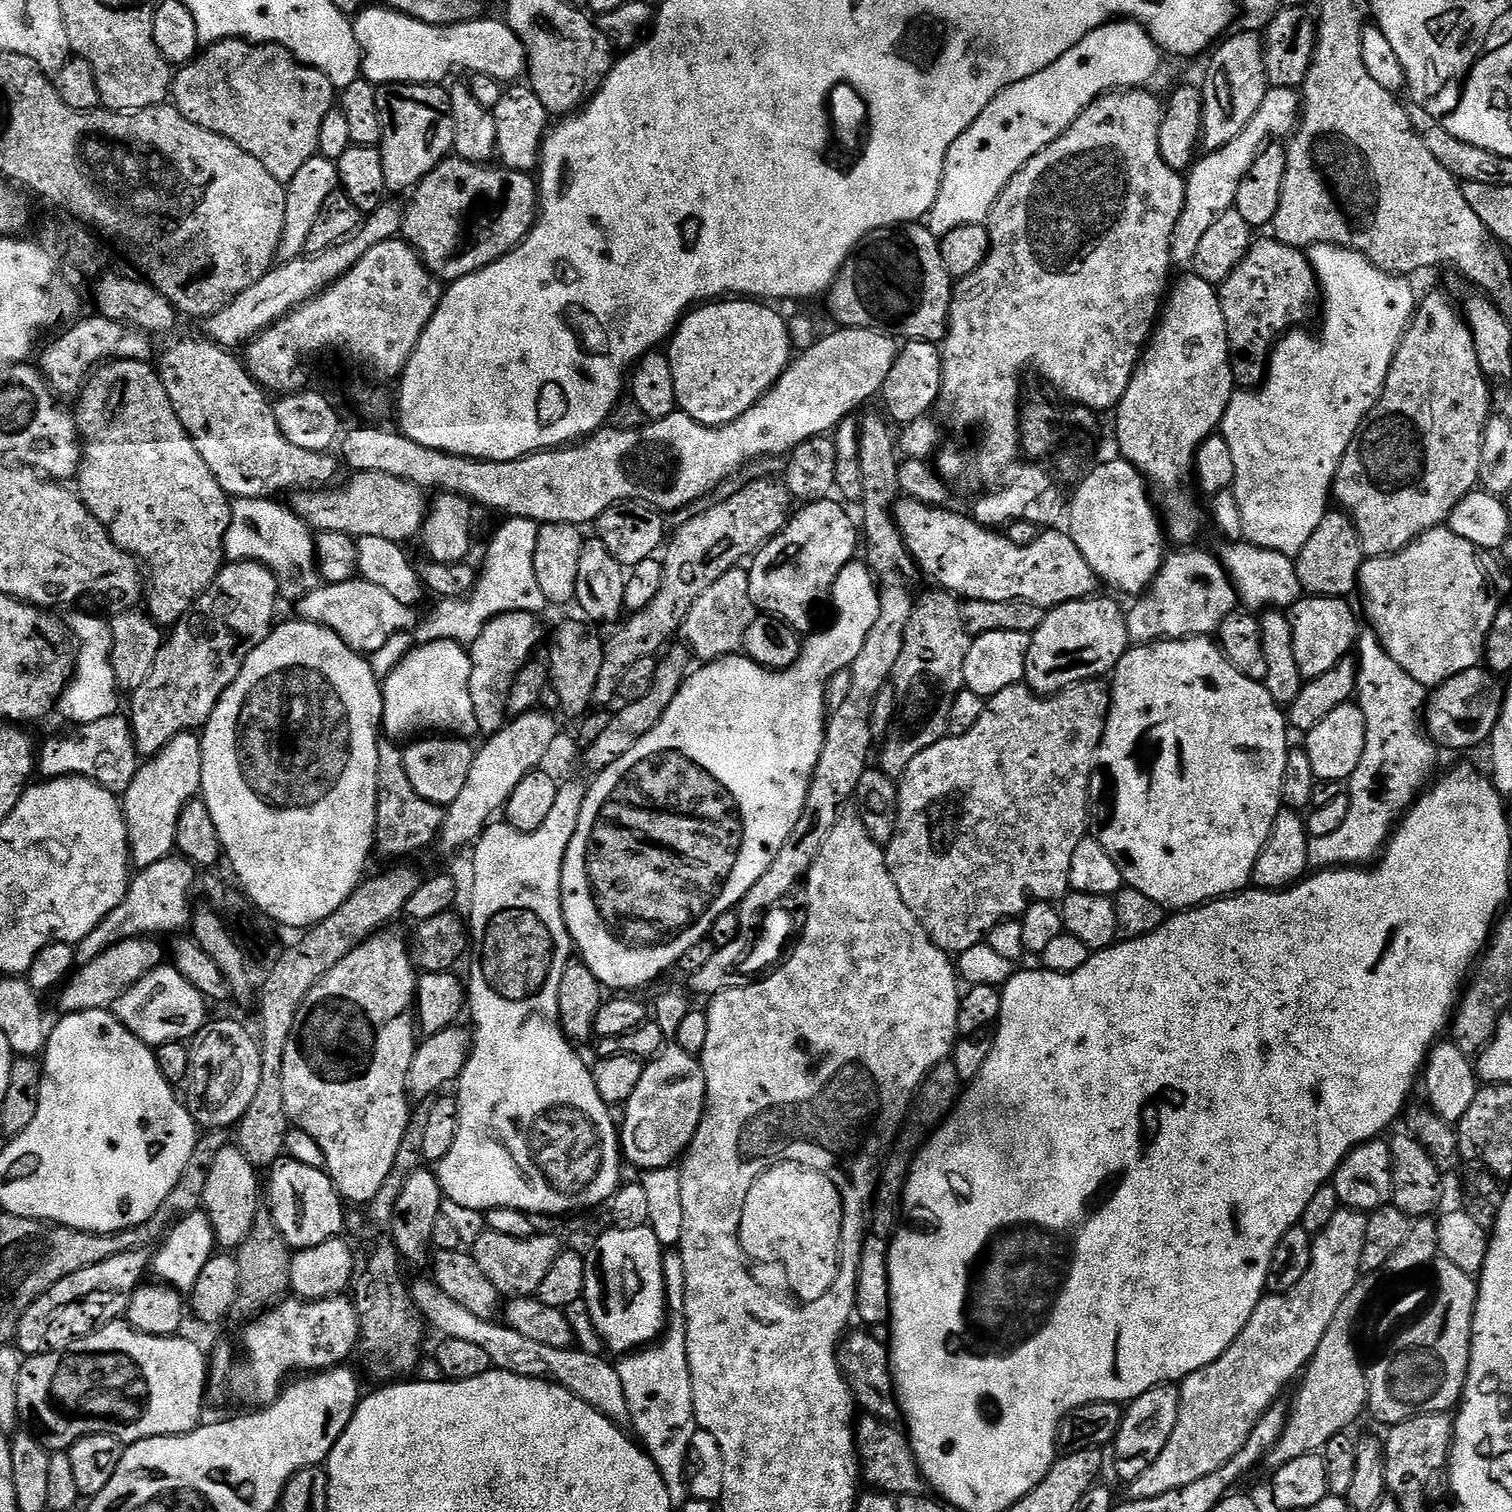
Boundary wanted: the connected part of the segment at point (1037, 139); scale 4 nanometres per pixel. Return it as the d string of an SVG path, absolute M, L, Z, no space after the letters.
M1121 18L1086 34L1086 38L1082 38L1078 46L1070 46L1054 66L1046 66L1046 70L1038 70L1031 78L1014 82L1014 86L1006 86L1006 90L974 118L958 142L950 146L938 198L928 211L926 227L939 238L958 226L984 224L1010 178L1014 178L1034 154L1057 140L1099 96L1147 85L1147 80L1159 70L1160 59L1162 53L1148 31L1132 20Z

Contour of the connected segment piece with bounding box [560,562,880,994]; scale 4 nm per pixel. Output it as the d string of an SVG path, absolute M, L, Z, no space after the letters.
M853 562L853 563L851 563L851 564L848 564L848 565L846 565L846 567L844 567L844 569L843 569L843 570L842 570L842 574L838 574L838 578L837 578L837 579L836 579L836 581L835 581L835 582L834 582L834 586L833 586L833 587L832 587L832 595L831 595L831 597L830 597L830 604L833 604L833 606L834 606L834 607L836 607L836 608L837 608L837 610L838 610L838 611L840 611L840 613L838 613L838 614L837 614L837 616L836 616L836 621L834 621L834 622L833 622L833 624L832 624L832 628L828 628L828 629L826 629L826 630L825 630L825 632L816 632L816 633L814 633L814 634L813 634L813 636L812 636L812 637L810 637L810 638L809 638L809 640L808 640L808 637L807 637L807 639L805 639L805 640L804 640L804 641L803 641L803 644L802 644L802 647L801 647L801 649L800 649L800 657L799 657L799 658L797 658L797 659L796 659L796 661L795 661L795 662L794 662L794 666L790 666L790 667L789 667L789 668L786 668L786 669L784 669L784 671L782 671L782 672L773 672L773 671L772 671L772 669L770 669L770 668L763 668L763 667L762 667L762 666L758 666L758 665L757 665L757 664L756 664L756 663L755 663L755 662L754 662L754 661L752 661L752 660L751 660L751 659L750 659L750 657L749 657L749 656L746 656L746 655L743 655L743 654L737 654L737 655L735 655L735 656L724 656L724 657L723 657L723 658L722 658L722 659L721 659L721 660L710 660L710 661L707 661L707 662L704 662L704 663L701 663L701 664L700 664L700 665L699 665L699 667L700 667L700 669L698 669L698 670L697 670L697 672L696 672L696 669L695 669L695 671L693 671L693 672L692 672L692 673L691 673L691 675L689 675L689 676L688 676L688 677L687 677L687 679L685 679L685 681L684 681L684 684L683 684L683 685L682 685L682 686L681 686L681 688L680 688L680 689L679 689L679 690L678 690L678 694L677 694L677 695L676 695L676 697L675 697L675 698L674 698L674 702L670 702L670 706L669 706L669 707L668 707L668 709L667 709L667 710L666 710L666 714L662 714L662 718L661 718L661 719L660 719L660 721L659 721L659 722L658 722L658 726L654 726L654 730L650 730L650 734L646 734L646 738L642 738L642 742L638 742L638 746L633 746L633 748L631 748L631 750L630 750L630 754L622 754L622 758L618 758L618 762L614 762L614 763L613 763L613 764L612 764L612 765L611 765L611 766L610 766L610 767L608 767L608 768L606 768L606 769L604 769L604 771L603 771L603 772L601 772L601 773L599 773L599 775L597 775L597 776L596 776L596 777L595 777L595 779L593 779L593 780L596 780L596 781L594 781L594 782L593 782L593 781L591 781L591 783L589 783L589 784L588 784L588 793L587 793L587 794L586 794L586 798L585 798L585 799L584 799L584 801L583 801L583 802L582 802L582 814L578 814L578 830L574 830L574 838L570 838L570 846L569 846L569 847L568 847L568 849L567 849L567 850L566 850L566 858L565 858L565 859L564 859L564 865L563 865L563 866L562 866L562 886L561 886L561 887L560 887L560 897L561 897L561 898L562 898L562 914L563 914L563 915L564 915L564 921L565 921L565 922L566 922L566 926L567 926L567 927L568 927L568 933L569 933L569 934L571 934L571 936L572 936L572 942L573 942L573 945L574 945L574 948L575 948L575 951L576 951L576 952L577 952L577 953L578 953L578 956L579 956L579 959L581 959L581 960L583 960L583 961L584 961L584 964L585 964L585 966L586 966L586 967L587 967L587 968L588 968L588 969L589 969L589 970L590 970L590 974L594 974L594 978L598 978L598 982L599 982L599 983L600 983L600 985L601 985L601 986L603 986L603 987L604 987L604 988L605 988L605 989L608 989L608 990L611 990L611 988L616 988L616 989L612 989L612 990L615 990L615 991L616 991L616 992L617 992L617 993L620 993L620 994L628 994L628 993L631 993L631 992L632 992L632 991L633 991L633 990L640 990L640 989L636 989L636 988L644 988L644 987L646 987L646 986L647 986L647 984L652 984L652 983L654 983L654 982L655 982L655 980L656 980L656 979L658 979L658 978L659 978L659 976L660 976L660 975L662 975L662 974L663 974L663 972L664 972L664 971L666 971L666 970L667 970L667 968L673 968L673 969L675 969L675 968L676 968L676 967L677 967L677 965L679 965L679 962L680 962L680 959L681 959L681 958L682 958L682 954L686 954L686 950L690 950L690 946L694 946L694 942L702 942L702 941L703 941L703 940L705 940L705 938L706 938L706 937L707 937L707 936L708 936L708 935L709 935L709 933L711 933L711 931L712 931L712 927L713 927L713 926L714 926L714 922L718 922L718 918L719 918L719 917L720 917L720 916L721 916L721 915L722 915L722 914L726 914L726 913L727 913L727 912L730 912L730 911L733 911L733 909L735 909L735 908L736 908L736 907L737 907L737 905L739 905L739 903L740 903L740 899L741 899L741 898L743 898L743 896L745 896L745 894L747 894L747 892L748 892L748 891L749 891L749 890L750 890L750 886L754 886L754 882L758 882L758 878L762 878L762 874L766 874L766 870L770 870L770 862L774 862L774 858L778 858L778 850L782 850L782 846L783 846L783 845L784 845L784 843L785 843L785 842L786 842L786 838L790 838L790 834L791 834L791 833L792 833L792 831L793 831L793 830L794 830L794 826L798 826L798 818L799 818L799 817L800 817L800 815L801 815L801 814L802 814L802 810L803 810L803 809L804 809L804 807L805 807L805 806L806 806L806 794L807 794L807 793L808 793L808 787L809 787L809 786L810 786L810 782L811 782L811 781L812 781L812 772L813 772L813 771L814 771L814 769L816 769L816 766L817 766L817 764L818 764L818 758L819 758L819 757L820 757L820 755L821 755L821 754L822 754L822 746L823 746L823 745L824 745L824 729L825 729L825 727L826 727L826 705L825 705L825 683L826 683L826 682L827 682L827 681L828 681L828 680L829 680L829 679L831 679L831 677L832 677L832 676L834 676L834 675L836 675L836 674L838 674L838 672L839 672L839 671L842 671L842 670L844 670L844 669L851 669L851 667L852 667L852 663L853 663L853 662L854 662L854 658L858 658L858 653L859 653L859 652L860 652L860 651L861 651L861 650L862 650L862 646L866 646L866 634L870 634L870 630L874 630L874 622L878 622L878 610L879 610L879 609L880 609L880 588L879 588L879 587L878 587L878 580L877 580L877 577L876 577L876 576L875 576L875 575L874 575L874 573L873 573L873 571L872 571L872 569L871 569L871 568L869 568L869 567L868 567L868 565L867 565L867 563L864 563L864 562Z

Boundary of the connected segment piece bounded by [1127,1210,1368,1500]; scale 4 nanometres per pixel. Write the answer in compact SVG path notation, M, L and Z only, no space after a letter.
M1341 1210L1330 1218L1326 1230L1315 1233L1312 1241L1312 1261L1310 1270L1306 1270L1306 1278L1294 1286L1286 1294L1277 1296L1268 1294L1258 1302L1254 1314L1250 1314L1250 1322L1234 1338L1234 1342L1210 1366L1202 1370L1194 1370L1184 1380L1179 1381L1180 1405L1178 1406L1178 1423L1174 1425L1174 1434L1170 1434L1170 1442L1158 1454L1154 1466L1146 1470L1138 1478L1127 1485L1128 1496L1134 1500L1142 1498L1158 1498L1158 1494L1166 1494L1170 1490L1178 1490L1182 1486L1190 1486L1190 1482L1198 1482L1198 1478L1206 1478L1206 1474L1214 1474L1214 1470L1222 1470L1242 1446L1246 1446L1246 1438L1254 1430L1258 1418L1266 1414L1272 1404L1281 1399L1284 1387L1295 1381L1308 1367L1314 1358L1314 1350L1318 1350L1318 1342L1322 1342L1322 1334L1326 1334L1326 1326L1334 1322L1334 1314L1338 1314L1338 1306L1342 1306L1346 1294L1354 1290L1361 1279L1360 1263L1362 1262L1362 1246L1366 1246L1366 1226L1368 1216L1363 1212Z

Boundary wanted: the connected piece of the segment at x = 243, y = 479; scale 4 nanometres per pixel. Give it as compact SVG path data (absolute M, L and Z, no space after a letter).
M184 336L181 340L166 341L164 349L158 352L158 371L182 426L194 442L194 450L202 454L202 462L210 466L210 474L218 478L218 486L222 486L225 494L229 498L262 500L279 497L279 492L288 494L293 490L320 490L331 485L335 481L332 479L336 476L336 464L338 468L337 457L328 452L311 452L294 446L294 442L282 434L270 400L268 404L265 389L253 380L243 363L237 357L235 360L229 349L220 348L207 338L199 339Z

